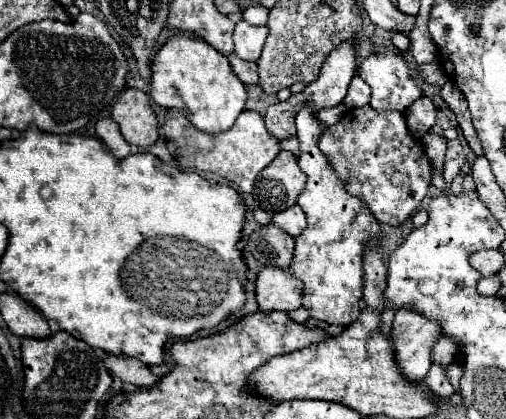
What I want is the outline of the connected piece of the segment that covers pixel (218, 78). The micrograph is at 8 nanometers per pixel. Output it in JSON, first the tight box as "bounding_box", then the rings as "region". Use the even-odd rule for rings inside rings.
{"bounding_box":[150,34,246,134],"region":[[[186,34],[170,36],[152,58],[150,96],[156,104],[180,112],[184,102],[186,118],[198,130],[204,130],[208,134],[218,134],[232,128],[246,104],[246,88],[232,72],[228,58],[222,52],[214,50],[208,42],[202,42],[202,38]]]}

